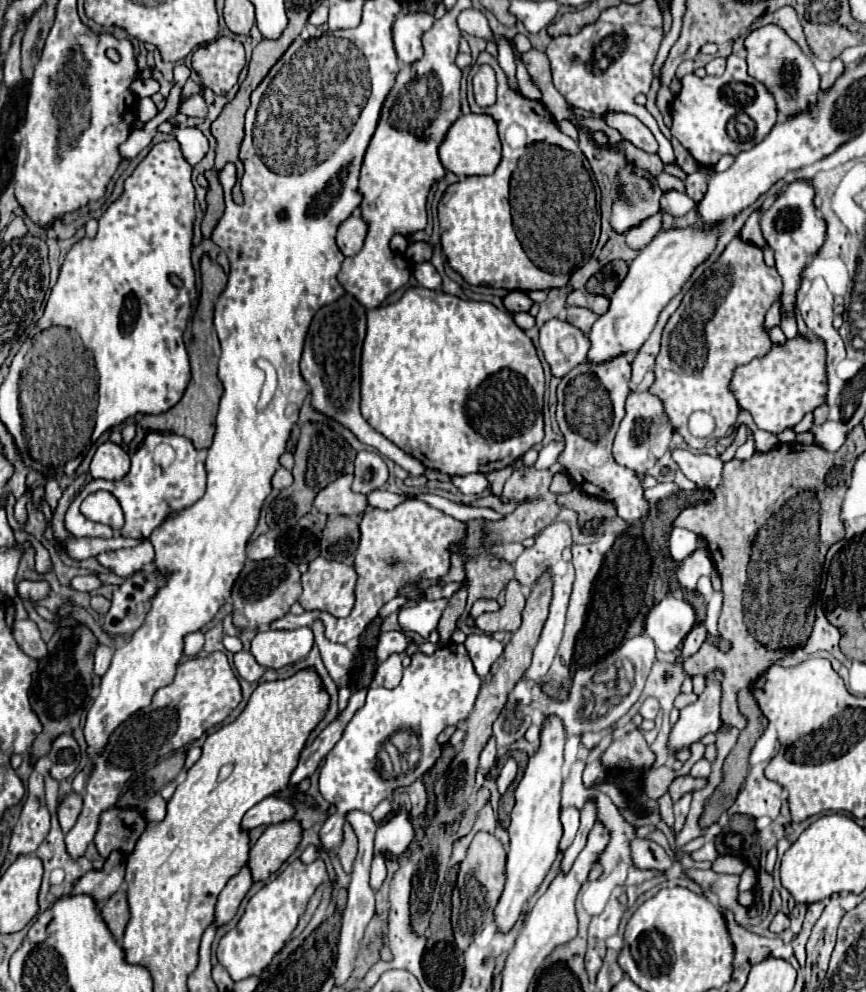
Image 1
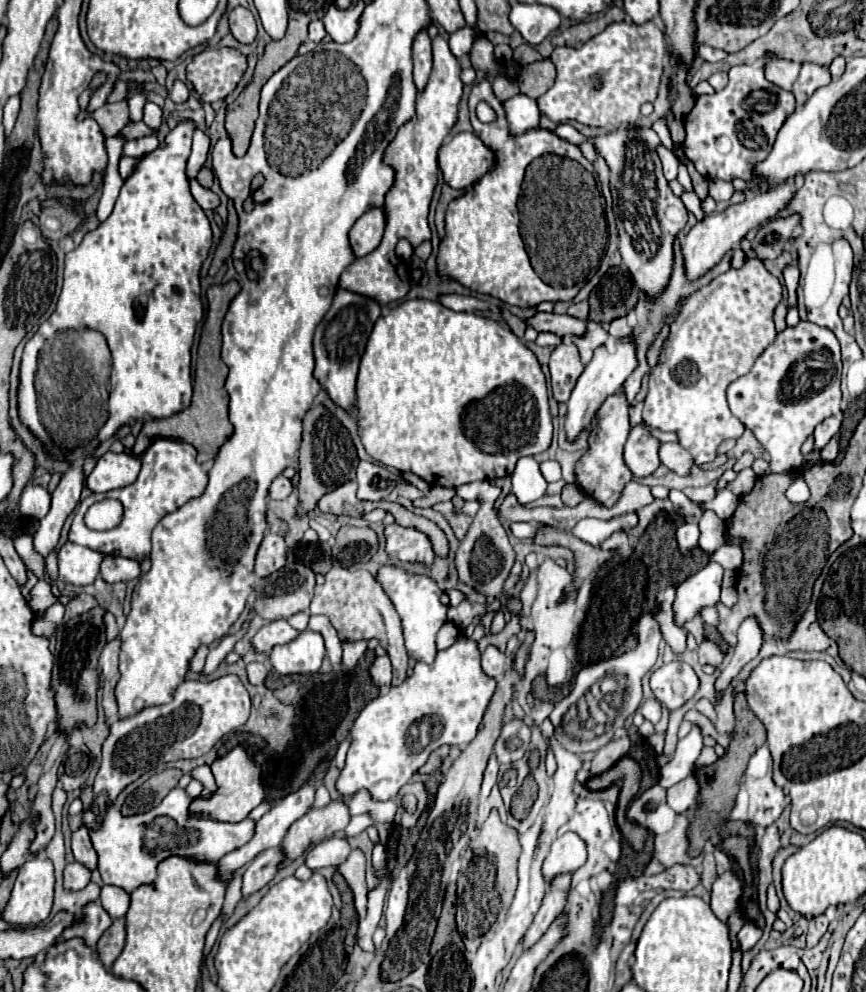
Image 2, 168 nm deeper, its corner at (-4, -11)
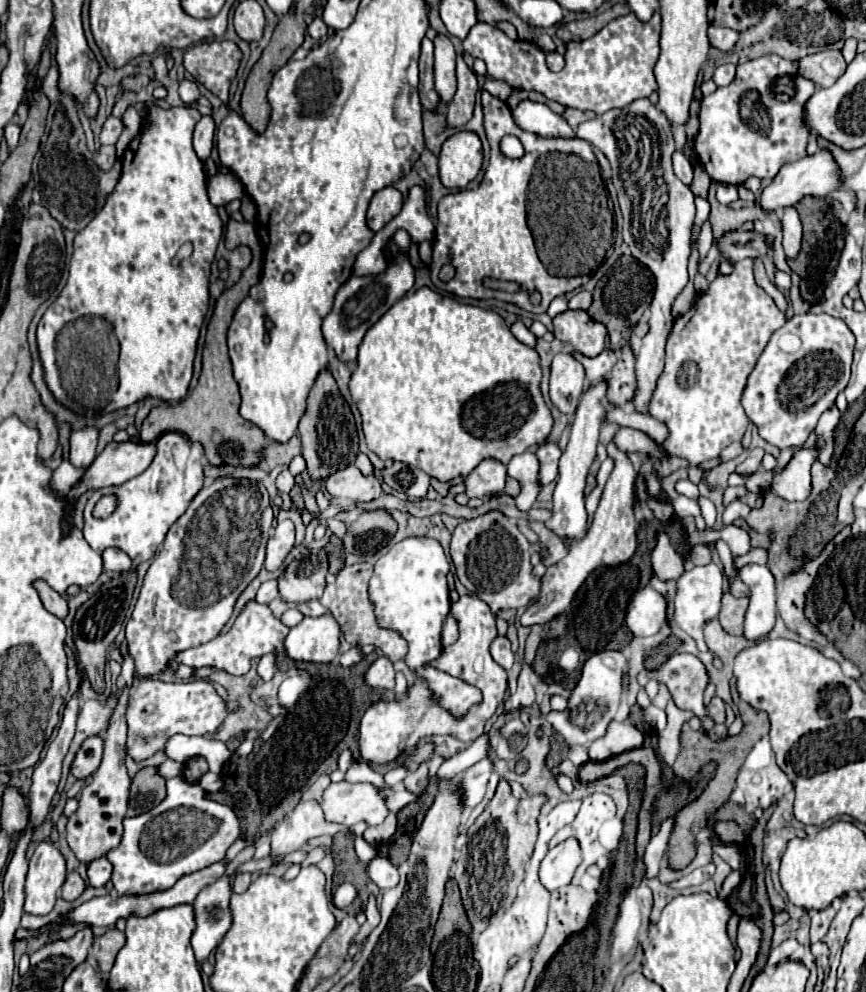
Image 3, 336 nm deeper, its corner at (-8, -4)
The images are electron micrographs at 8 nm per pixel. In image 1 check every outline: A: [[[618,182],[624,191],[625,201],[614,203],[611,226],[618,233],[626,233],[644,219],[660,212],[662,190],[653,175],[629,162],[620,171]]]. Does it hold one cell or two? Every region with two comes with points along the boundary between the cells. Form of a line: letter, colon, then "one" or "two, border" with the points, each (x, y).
A: one

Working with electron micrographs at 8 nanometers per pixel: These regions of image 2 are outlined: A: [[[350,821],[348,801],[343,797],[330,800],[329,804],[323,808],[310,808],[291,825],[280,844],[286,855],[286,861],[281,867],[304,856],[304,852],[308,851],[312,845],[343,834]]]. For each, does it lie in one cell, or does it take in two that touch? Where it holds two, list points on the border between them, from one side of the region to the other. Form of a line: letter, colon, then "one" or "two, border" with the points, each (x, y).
A: one

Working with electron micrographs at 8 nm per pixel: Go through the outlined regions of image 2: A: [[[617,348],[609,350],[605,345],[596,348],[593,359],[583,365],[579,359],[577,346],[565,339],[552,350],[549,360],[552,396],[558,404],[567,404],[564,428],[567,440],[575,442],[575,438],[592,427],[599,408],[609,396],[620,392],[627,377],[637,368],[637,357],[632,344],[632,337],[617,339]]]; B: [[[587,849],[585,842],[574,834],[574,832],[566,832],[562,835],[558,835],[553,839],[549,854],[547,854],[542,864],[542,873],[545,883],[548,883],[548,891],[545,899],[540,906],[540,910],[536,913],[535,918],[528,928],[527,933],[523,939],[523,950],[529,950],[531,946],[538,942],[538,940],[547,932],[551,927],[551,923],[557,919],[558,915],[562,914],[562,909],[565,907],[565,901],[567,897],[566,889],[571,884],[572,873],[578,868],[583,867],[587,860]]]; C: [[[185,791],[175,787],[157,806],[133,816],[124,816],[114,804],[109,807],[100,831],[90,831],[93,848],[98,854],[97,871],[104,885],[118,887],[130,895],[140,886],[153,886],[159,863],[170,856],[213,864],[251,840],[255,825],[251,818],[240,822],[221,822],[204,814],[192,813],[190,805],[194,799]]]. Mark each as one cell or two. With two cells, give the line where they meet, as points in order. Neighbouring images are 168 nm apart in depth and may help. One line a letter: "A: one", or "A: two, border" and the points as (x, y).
A: two, border (584, 365), (576, 379), (576, 384), (570, 391), (567, 402)
B: two, border (571, 874), (557, 875), (548, 883)
C: one

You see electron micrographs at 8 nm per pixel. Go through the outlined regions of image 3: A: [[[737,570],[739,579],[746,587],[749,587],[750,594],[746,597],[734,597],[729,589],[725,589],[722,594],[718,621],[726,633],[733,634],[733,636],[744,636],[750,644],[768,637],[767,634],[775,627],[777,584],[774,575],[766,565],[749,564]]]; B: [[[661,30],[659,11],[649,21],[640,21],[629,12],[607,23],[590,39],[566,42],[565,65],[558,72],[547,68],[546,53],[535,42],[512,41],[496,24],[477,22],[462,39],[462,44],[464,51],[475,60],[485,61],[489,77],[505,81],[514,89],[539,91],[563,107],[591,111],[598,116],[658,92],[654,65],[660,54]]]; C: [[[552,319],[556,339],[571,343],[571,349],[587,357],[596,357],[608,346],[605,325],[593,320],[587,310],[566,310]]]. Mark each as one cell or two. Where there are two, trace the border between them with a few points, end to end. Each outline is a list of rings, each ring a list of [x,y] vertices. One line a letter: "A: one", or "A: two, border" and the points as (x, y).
A: two, border (748, 596), (749, 601), (742, 623), (744, 635)
B: one
C: one

